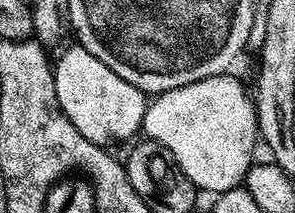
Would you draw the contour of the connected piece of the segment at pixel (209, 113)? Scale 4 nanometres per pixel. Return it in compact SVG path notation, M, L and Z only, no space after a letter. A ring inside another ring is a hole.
M230 75L209 76L188 86L157 93L147 103L142 119L141 131L145 139L155 140L157 144L168 149L174 156L178 169L191 180L195 189L202 191L203 188L209 194L227 192L245 181L246 171L256 160L254 143L257 145L260 140L258 116L254 113L251 95L236 77Z

